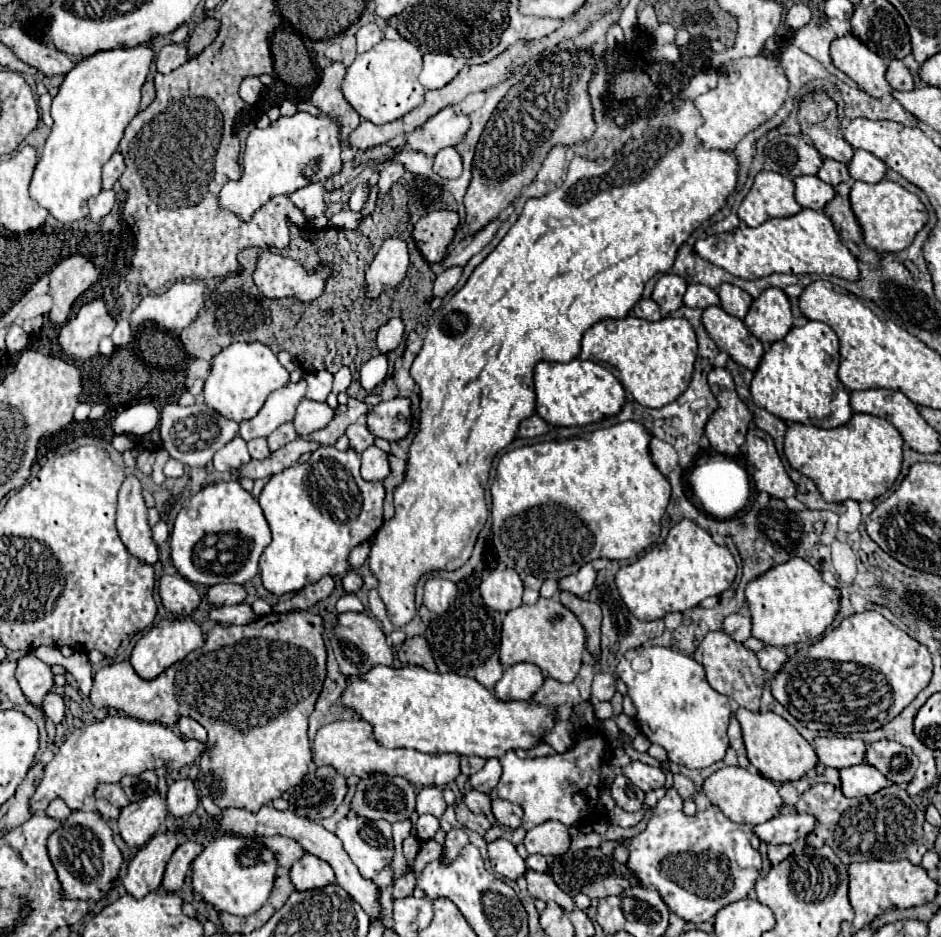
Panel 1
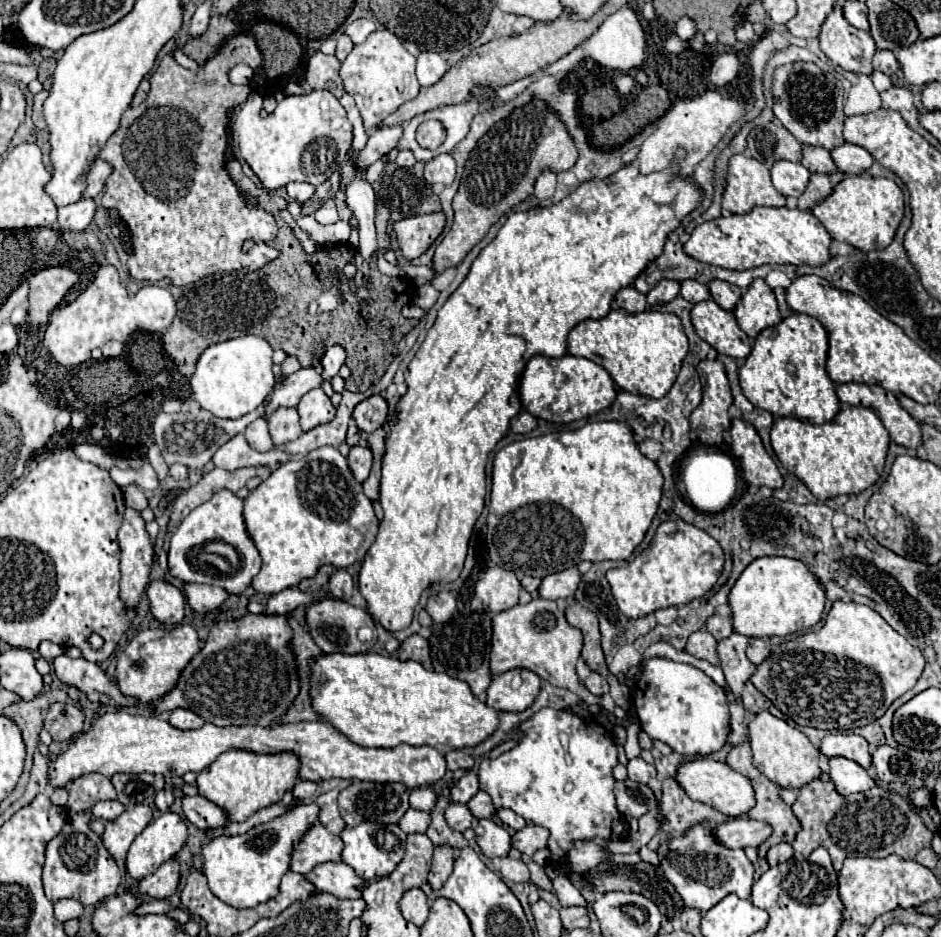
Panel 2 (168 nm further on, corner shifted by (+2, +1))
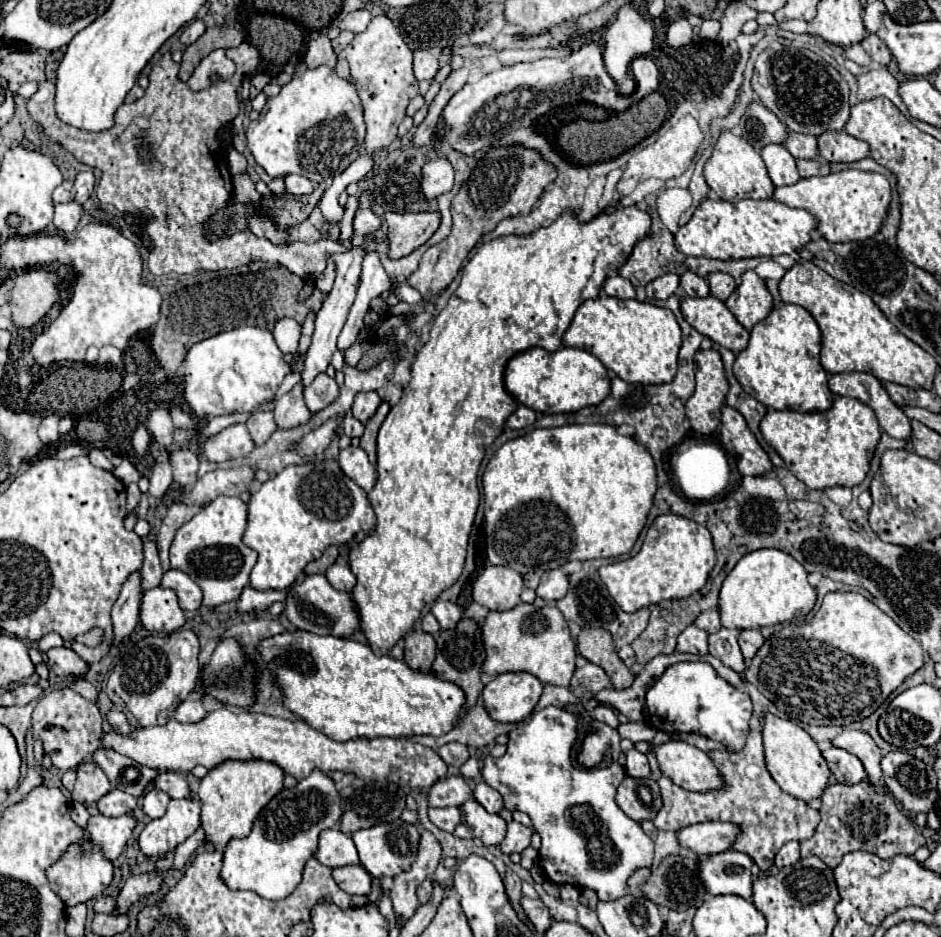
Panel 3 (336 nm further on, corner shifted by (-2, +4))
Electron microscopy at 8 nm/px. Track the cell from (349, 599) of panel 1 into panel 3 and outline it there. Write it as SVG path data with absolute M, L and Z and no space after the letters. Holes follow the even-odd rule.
M244 587L242 595L238 597L238 611L248 613L248 611L260 611L268 609L274 601L284 601L286 591L256 591L252 587Z

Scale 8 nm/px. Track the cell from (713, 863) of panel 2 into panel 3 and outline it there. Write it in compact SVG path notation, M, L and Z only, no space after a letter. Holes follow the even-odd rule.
M724 851L724 853L716 853L716 855L710 855L706 859L700 859L698 861L698 875L704 883L704 889L706 893L710 895L740 895L744 899L750 899L752 897L752 859L746 855L746 853L740 853L740 851Z

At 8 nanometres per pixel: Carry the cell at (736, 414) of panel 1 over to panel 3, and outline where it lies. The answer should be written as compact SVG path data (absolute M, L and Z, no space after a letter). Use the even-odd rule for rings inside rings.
M716 349L698 351L696 357L696 391L686 403L686 417L692 429L700 435L712 435L722 417L722 407L728 395L728 379L722 357Z

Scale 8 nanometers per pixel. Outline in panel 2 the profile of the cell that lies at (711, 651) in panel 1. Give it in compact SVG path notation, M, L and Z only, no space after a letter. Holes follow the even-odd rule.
M706 628L690 634L684 652L692 654L692 656L696 656L696 658L704 658L704 660L708 660L710 664L718 664L716 640L714 640L714 636L712 636Z

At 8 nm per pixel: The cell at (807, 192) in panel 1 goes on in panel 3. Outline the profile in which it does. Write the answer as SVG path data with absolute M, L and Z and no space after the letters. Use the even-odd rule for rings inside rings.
M766 145L760 151L766 167L768 167L768 175L772 179L772 183L776 187L784 187L784 185L794 185L800 181L800 173L796 167L796 159L786 151L786 147L782 145Z

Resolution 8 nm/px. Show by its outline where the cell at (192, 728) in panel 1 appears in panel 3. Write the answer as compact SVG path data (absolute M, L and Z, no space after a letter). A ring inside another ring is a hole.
M186 699L178 705L178 709L174 711L174 719L180 723L198 723L206 717L206 709L202 705L202 701L194 701L194 699Z

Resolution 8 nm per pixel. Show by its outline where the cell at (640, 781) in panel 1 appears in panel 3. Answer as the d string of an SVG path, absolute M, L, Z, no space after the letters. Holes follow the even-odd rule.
M630 749L626 753L626 775L642 779L642 777L650 777L650 767L648 767L648 759L644 753Z

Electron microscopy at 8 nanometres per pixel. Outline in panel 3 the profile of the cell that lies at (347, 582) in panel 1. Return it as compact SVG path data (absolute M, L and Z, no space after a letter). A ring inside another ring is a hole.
M334 563L328 571L326 571L326 579L328 579L328 583L334 587L334 589L338 589L338 591L352 591L354 589L354 585L356 585L356 577L354 577L354 573L350 571L350 567L348 565L338 565L338 563Z

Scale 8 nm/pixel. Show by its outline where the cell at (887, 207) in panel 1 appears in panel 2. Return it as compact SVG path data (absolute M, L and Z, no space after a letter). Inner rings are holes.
M868 174L846 176L826 198L822 198L822 202L816 202L812 214L824 224L834 240L846 242L864 252L882 250L894 240L904 214L904 196L894 180L874 178Z

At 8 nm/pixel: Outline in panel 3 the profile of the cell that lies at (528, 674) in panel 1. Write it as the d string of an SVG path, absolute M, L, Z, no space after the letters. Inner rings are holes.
M502 673L486 683L482 697L492 719L516 723L526 719L542 695L542 683L532 673Z

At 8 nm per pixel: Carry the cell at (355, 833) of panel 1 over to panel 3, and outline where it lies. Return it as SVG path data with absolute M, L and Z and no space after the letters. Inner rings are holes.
M396 819L392 823L380 823L380 825L374 825L370 829L360 829L356 833L352 833L352 841L358 849L360 863L366 867L366 871L370 875L394 877L394 875L406 871L406 867L410 867L410 863L414 861L420 833L418 833L418 827L404 823L402 819Z

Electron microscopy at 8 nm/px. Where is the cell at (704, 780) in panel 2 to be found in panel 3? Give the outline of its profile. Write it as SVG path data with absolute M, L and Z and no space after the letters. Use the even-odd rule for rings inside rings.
M668 741L656 747L656 755L662 775L670 777L682 789L708 793L708 791L720 791L726 785L714 761L704 751L688 743Z

